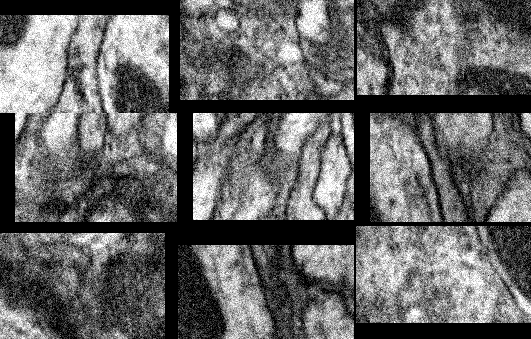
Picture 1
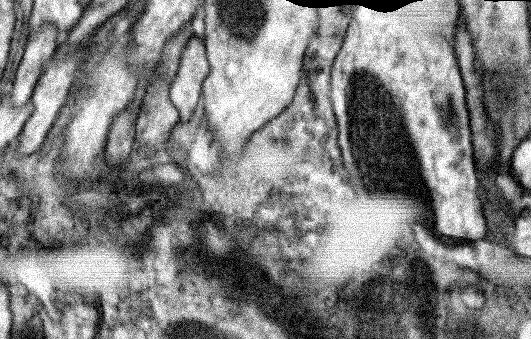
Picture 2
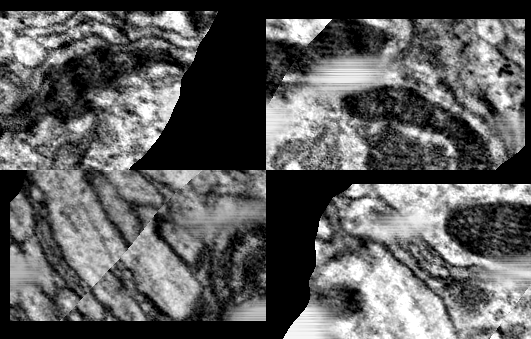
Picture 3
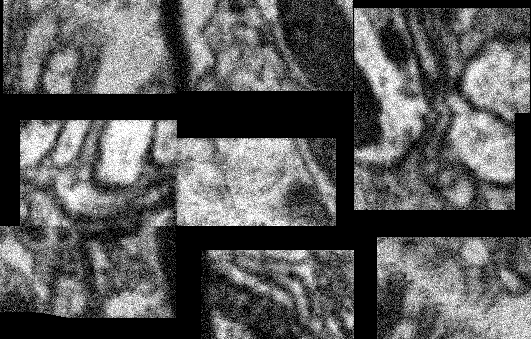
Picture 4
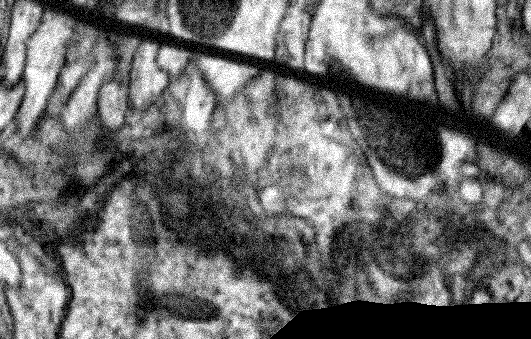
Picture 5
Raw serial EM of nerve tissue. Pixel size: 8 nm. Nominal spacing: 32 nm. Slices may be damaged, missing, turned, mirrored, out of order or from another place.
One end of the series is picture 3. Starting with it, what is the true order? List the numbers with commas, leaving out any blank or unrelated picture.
3, 4, 2, 1, 5

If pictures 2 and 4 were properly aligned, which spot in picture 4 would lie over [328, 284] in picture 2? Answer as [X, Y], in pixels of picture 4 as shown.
[303, 277]

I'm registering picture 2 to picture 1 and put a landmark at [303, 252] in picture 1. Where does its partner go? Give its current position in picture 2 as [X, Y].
[523, 161]

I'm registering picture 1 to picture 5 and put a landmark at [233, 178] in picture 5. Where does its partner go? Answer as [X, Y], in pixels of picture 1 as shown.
[376, 297]

